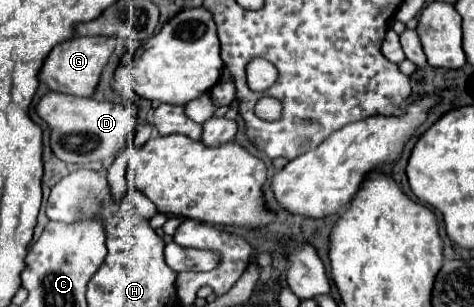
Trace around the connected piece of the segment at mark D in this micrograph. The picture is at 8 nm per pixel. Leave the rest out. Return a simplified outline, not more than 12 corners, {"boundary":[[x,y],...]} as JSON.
{"boundary":[[49,91],[35,107],[65,163],[115,155],[137,117]]}

